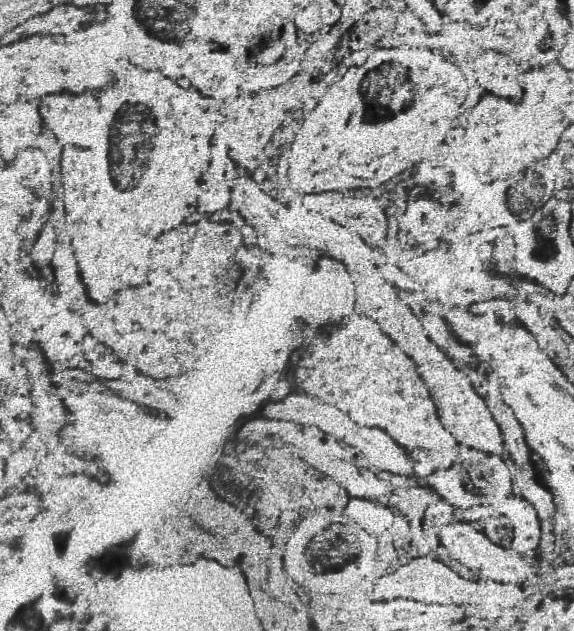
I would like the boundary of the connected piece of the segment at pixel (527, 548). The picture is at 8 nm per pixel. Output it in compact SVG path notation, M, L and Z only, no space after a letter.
M510 496L484 524L484 532L492 542L518 554L528 554L540 544L542 522L528 500Z

